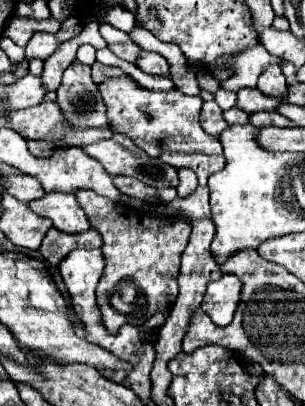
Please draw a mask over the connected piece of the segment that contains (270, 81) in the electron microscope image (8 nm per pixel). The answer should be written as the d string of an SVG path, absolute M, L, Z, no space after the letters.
M270 64L268 68L262 70L258 78L258 90L268 96L276 96L276 94L286 96L286 78L282 74L280 64Z

